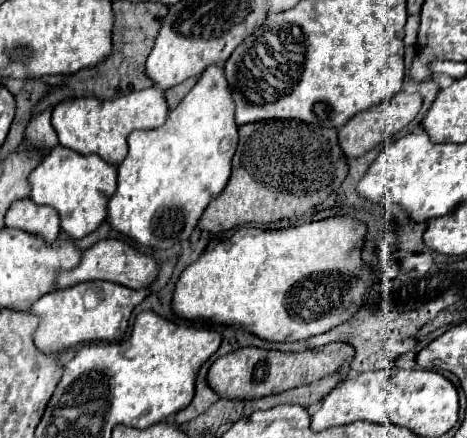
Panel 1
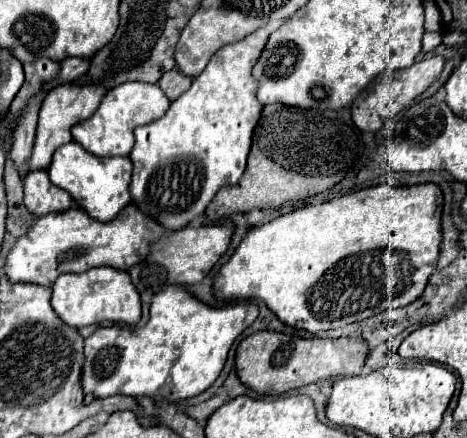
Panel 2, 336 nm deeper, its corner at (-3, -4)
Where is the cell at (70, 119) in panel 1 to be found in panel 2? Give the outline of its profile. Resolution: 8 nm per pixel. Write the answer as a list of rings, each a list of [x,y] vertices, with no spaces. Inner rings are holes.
[[[122,83],[114,91],[108,91],[94,111],[94,115],[82,123],[78,123],[72,131],[76,143],[80,143],[88,153],[96,157],[126,157],[134,147],[132,131],[138,125],[146,125],[150,121],[160,119],[170,107],[170,101],[162,93],[158,85],[152,83]]]

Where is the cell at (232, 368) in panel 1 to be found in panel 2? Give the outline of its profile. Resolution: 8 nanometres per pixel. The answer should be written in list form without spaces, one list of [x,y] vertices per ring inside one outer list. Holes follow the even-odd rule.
[[[260,331],[238,345],[236,351],[236,375],[238,379],[260,395],[282,395],[286,391],[318,383],[330,377],[360,375],[364,359],[368,355],[368,343],[364,339],[302,339],[286,333]]]

